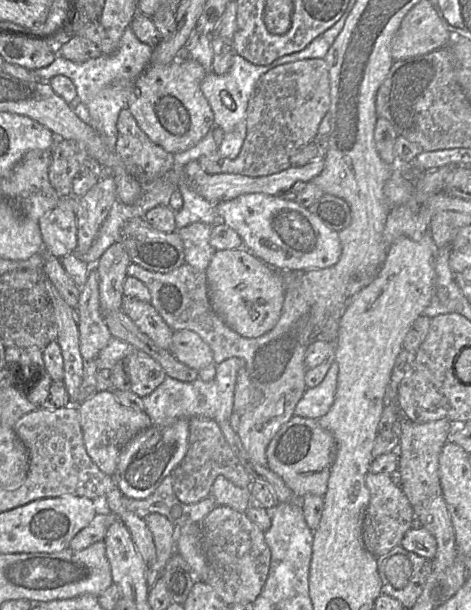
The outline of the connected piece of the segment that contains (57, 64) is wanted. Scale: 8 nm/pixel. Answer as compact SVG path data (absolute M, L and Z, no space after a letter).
M129 25L120 39L118 49L112 54L102 54L82 63L57 55L47 67L30 71L34 71L39 82L49 82L57 75L70 78L76 87L76 103L80 104L85 121L101 135L108 148L114 150L118 135L118 116L123 109L128 109L128 98L134 81L150 65L153 49L154 47L141 42Z

